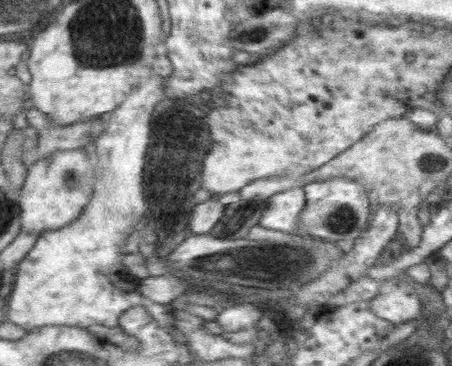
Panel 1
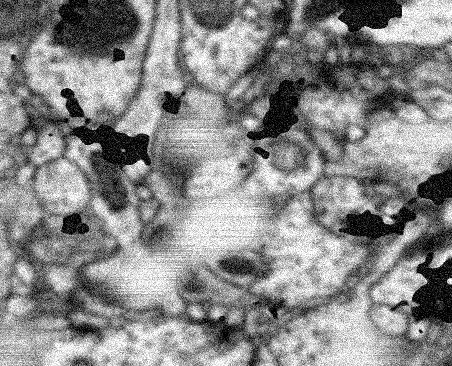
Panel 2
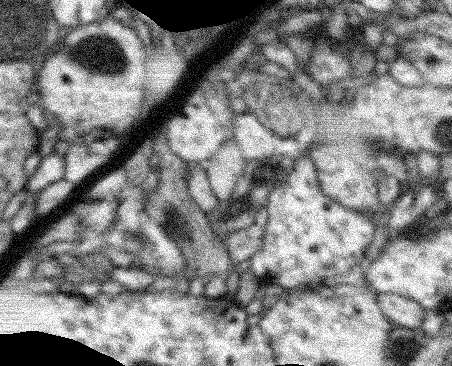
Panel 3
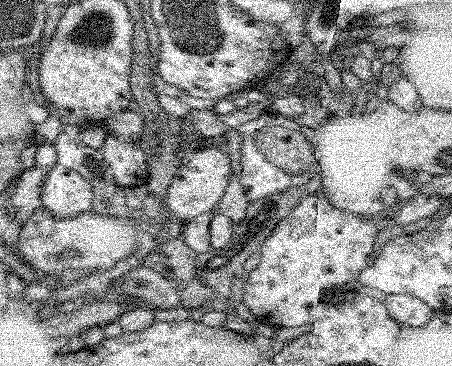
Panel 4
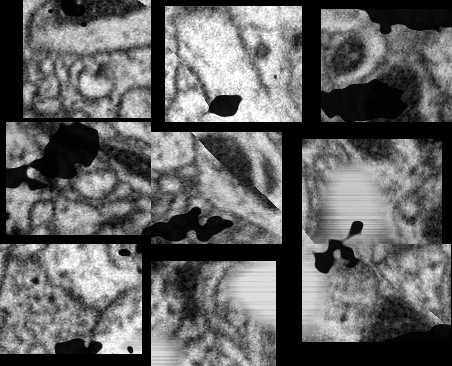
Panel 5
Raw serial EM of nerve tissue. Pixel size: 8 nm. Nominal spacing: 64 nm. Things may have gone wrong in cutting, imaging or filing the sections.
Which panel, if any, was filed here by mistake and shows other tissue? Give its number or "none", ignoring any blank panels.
5

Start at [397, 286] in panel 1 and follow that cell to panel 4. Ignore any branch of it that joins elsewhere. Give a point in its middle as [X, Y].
[410, 312]

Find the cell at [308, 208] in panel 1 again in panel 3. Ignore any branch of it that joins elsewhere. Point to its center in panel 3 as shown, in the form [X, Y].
[340, 177]

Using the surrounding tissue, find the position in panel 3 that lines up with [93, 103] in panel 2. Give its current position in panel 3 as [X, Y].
[98, 122]

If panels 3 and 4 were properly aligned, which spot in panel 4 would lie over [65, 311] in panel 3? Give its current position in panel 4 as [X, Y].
[69, 365]

